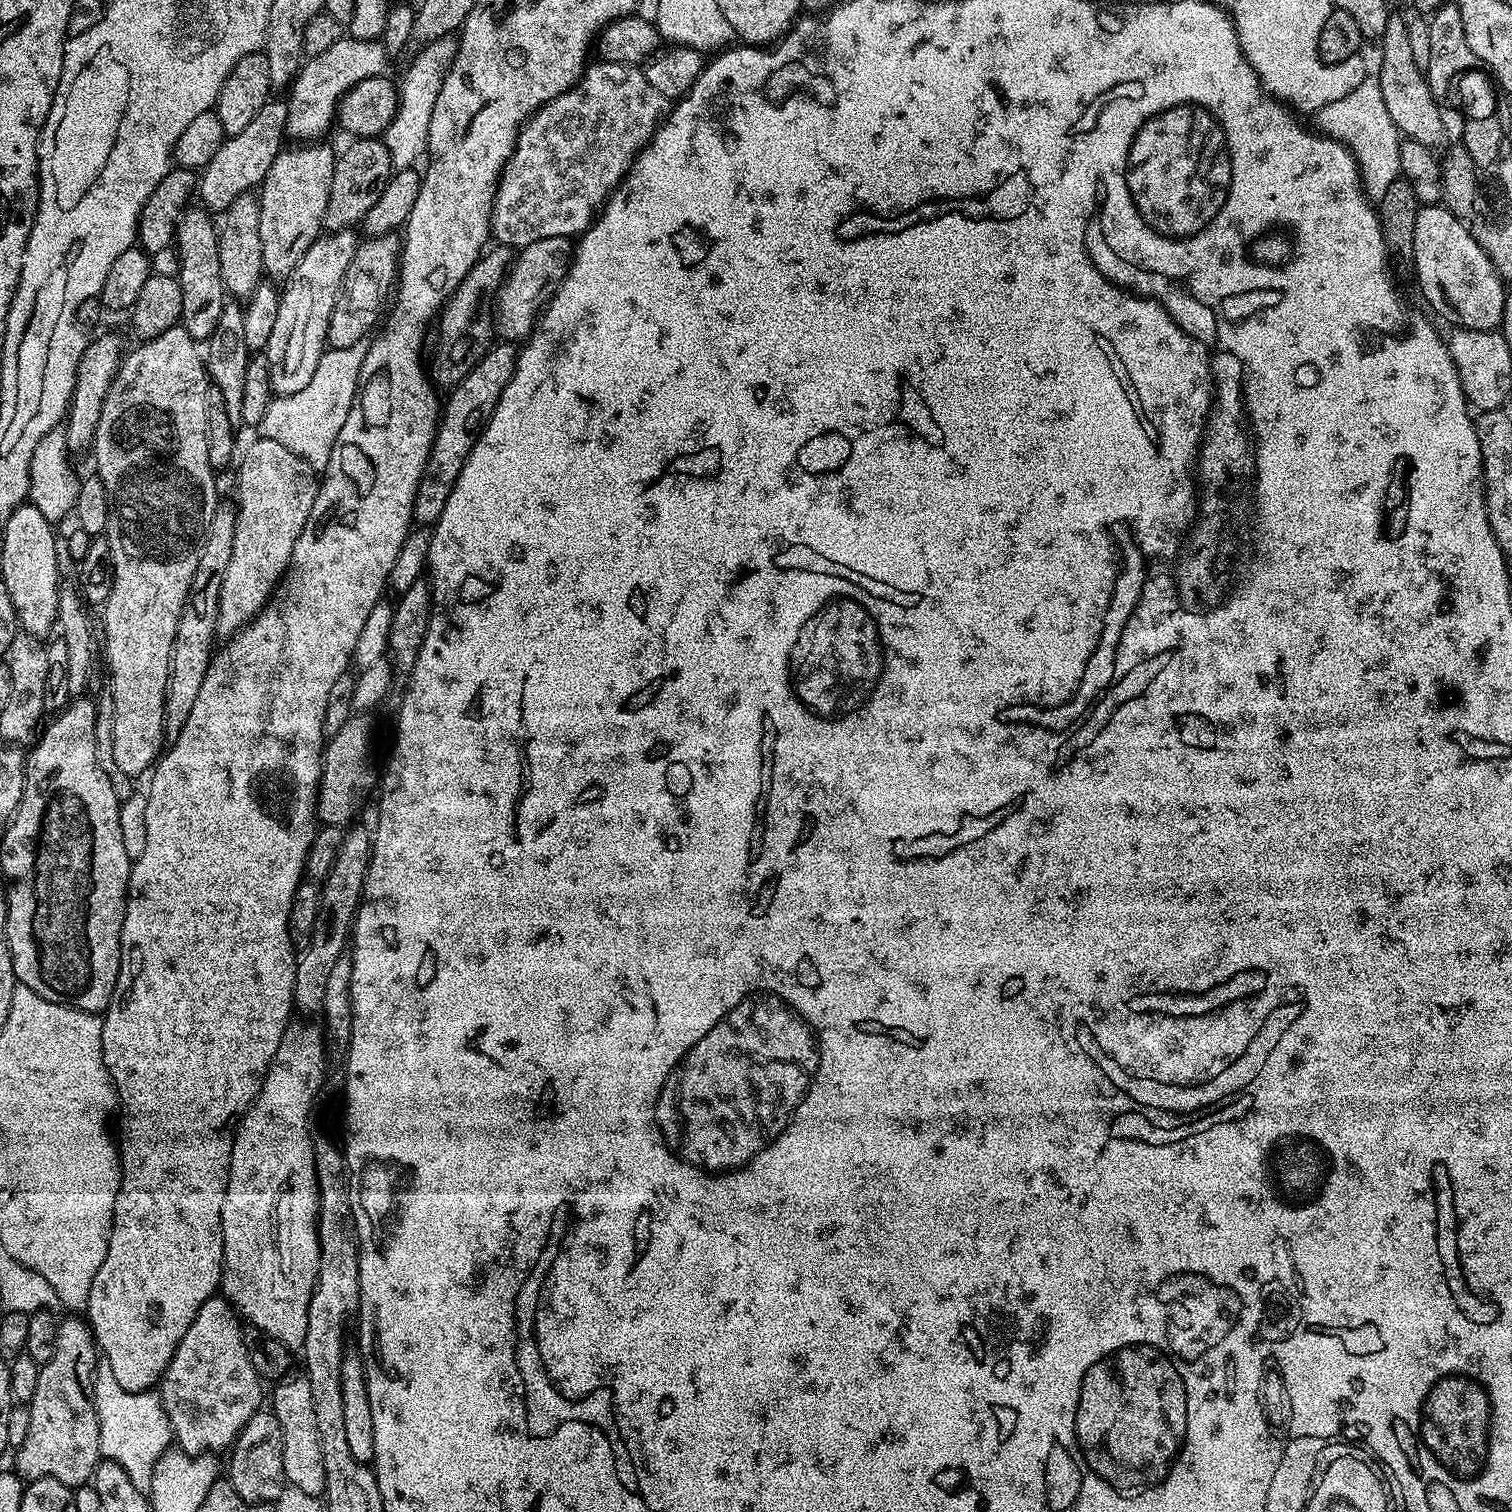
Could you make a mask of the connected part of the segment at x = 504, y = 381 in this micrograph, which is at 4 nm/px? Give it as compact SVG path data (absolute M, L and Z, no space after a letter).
M496 342L492 348L480 359L478 366L462 378L456 387L447 393L442 404L440 423L436 425L436 437L430 450L428 468L422 474L420 485L416 491L416 504L412 507L412 518L417 525L432 526L442 514L446 506L446 498L450 498L450 490L462 474L462 466L470 454L470 450L476 445L481 431L493 410L498 406L498 398L502 398L502 390L510 382L510 378L516 369L516 357L518 348L512 342Z

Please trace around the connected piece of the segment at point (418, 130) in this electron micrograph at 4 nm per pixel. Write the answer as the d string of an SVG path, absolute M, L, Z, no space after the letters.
M452 38L433 40L419 49L420 53L412 60L412 65L398 80L399 100L393 121L383 132L382 139L386 150L390 150L390 162L393 169L411 168L419 156L428 150L430 138L430 114L434 114L434 102L438 102L438 90L442 90L444 73L452 57L456 55L457 41Z

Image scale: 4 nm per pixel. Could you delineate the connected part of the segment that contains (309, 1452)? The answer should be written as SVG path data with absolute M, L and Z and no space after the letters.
M293 1375L275 1385L270 1392L270 1411L278 1418L282 1430L282 1466L285 1481L298 1486L303 1493L324 1496L326 1490L326 1466L322 1462L322 1442L318 1442L318 1426L314 1419L314 1402L307 1375Z

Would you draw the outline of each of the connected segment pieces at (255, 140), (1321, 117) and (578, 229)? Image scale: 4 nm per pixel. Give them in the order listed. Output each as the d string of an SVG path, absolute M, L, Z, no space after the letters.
M269 99L262 110L254 114L242 134L227 137L218 154L214 154L214 158L210 158L210 162L199 173L198 200L209 213L224 214L239 196L259 189L267 178L274 158L285 147L288 131L288 105L283 99L276 99Z
M1369 74L1365 80L1358 82L1346 98L1338 98L1338 102L1330 102L1330 106L1322 106L1314 114L1315 131L1337 140L1352 149L1360 165L1360 178L1365 192L1373 201L1378 202L1395 180L1401 179L1400 141L1402 134L1394 126L1394 118L1386 111L1386 102L1382 98L1380 77Z
M596 62L596 65L594 64L585 67L583 76L581 76L580 81L574 87L566 90L562 94L558 94L558 98L546 102L520 129L519 138L516 139L515 149L512 151L507 163L504 164L499 186L496 188L495 202L492 203L491 237L497 243L522 249L532 242L538 242L539 239L558 238L559 236L576 238L587 232L588 227L600 215L604 203L608 201L608 197L612 195L612 191L628 175L628 171L632 168L637 154L652 141L652 135L660 129L660 125L663 124L665 116L668 115L670 102L666 98L666 94L661 94L658 90L654 90L654 86L650 86L650 82L646 82L646 74L644 73L643 67L633 66L631 64L605 64L603 62Z

